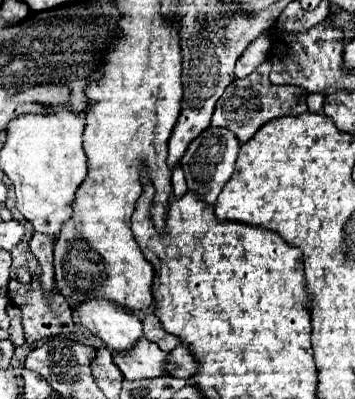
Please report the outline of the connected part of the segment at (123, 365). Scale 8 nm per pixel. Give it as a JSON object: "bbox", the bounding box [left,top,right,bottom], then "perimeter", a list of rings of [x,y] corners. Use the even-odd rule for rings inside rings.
{"bbox":[111,338,167,380],"perimeter":[[[147,338],[139,340],[127,356],[119,356],[119,352],[111,352],[115,366],[123,372],[127,380],[143,380],[143,378],[157,378],[163,376],[163,364],[167,358],[167,352],[163,352],[155,342],[149,342]]]}

